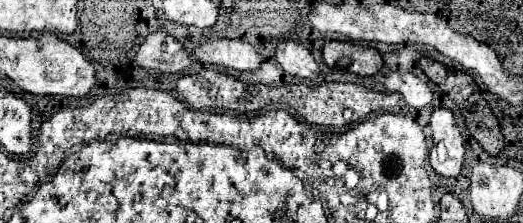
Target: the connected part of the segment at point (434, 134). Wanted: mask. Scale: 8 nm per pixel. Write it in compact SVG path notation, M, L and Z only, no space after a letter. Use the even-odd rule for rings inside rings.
M437 108L431 116L431 166L441 176L459 176L463 168L465 142L455 116L447 108Z

